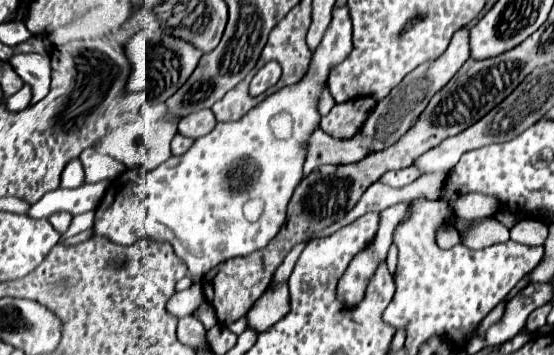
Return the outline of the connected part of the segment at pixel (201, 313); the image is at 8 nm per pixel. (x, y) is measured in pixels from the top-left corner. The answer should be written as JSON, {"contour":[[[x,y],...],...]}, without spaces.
{"contour":[[[203,302],[197,306],[197,310],[193,312],[193,316],[205,326],[205,330],[211,330],[215,324],[217,324],[217,318],[215,318],[215,310],[209,302]]]}

